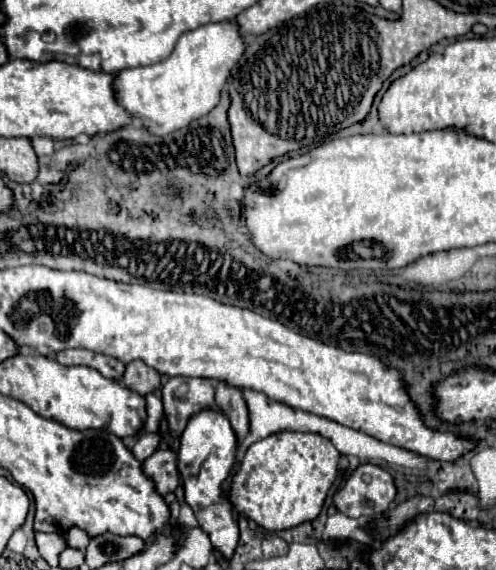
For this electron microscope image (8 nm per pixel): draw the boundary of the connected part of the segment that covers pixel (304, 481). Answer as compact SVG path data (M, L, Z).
M282 431L252 443L232 477L230 499L234 511L248 515L266 531L292 529L300 523L314 521L338 477L340 457L332 441L318 433Z

